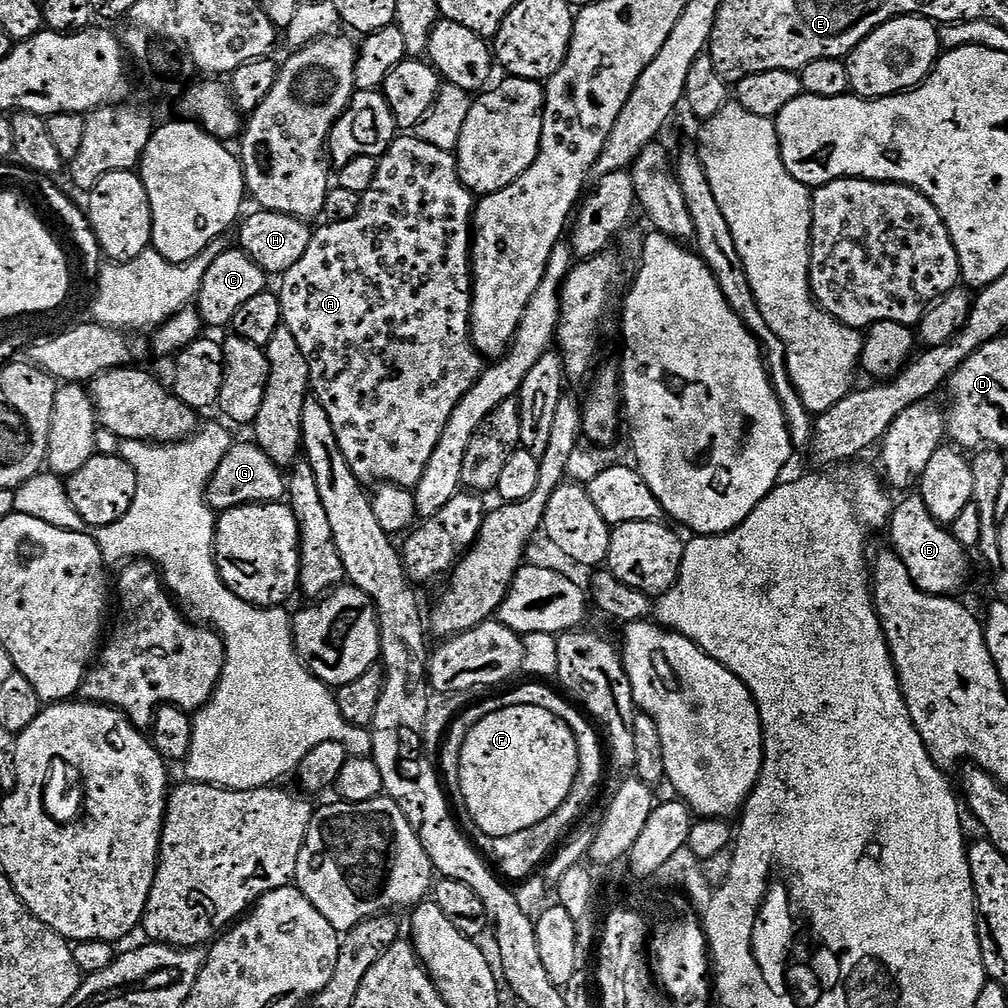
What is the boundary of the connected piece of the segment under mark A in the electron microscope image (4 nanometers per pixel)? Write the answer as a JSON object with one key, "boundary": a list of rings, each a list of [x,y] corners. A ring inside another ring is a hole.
{"boundary":[[[415,134],[397,135],[396,141],[379,157],[379,161],[378,174],[374,174],[370,190],[362,194],[360,213],[346,222],[325,223],[324,228],[317,227],[312,233],[310,246],[306,246],[306,254],[302,254],[302,258],[298,258],[298,262],[294,262],[294,266],[283,273],[281,280],[284,281],[278,287],[278,295],[283,327],[288,328],[294,338],[298,338],[302,358],[306,358],[308,363],[311,395],[322,402],[322,410],[326,410],[326,415],[330,417],[330,426],[334,426],[338,446],[342,446],[342,454],[350,470],[354,470],[356,477],[365,486],[379,482],[412,490],[422,474],[426,474],[430,454],[434,454],[434,446],[438,446],[438,438],[442,438],[442,430],[450,414],[454,414],[458,402],[480,381],[480,373],[486,367],[472,344],[474,193],[462,182],[455,155],[438,150],[438,146],[430,146],[430,142],[422,142]]]}

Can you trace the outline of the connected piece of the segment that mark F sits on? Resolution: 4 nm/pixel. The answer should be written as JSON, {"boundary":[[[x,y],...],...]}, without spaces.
{"boundary":[[[527,702],[522,706],[498,710],[473,726],[470,734],[466,734],[466,742],[460,751],[458,787],[464,808],[488,838],[518,834],[518,830],[538,826],[538,822],[550,818],[550,814],[566,802],[576,781],[580,757],[578,742],[570,726],[566,726],[566,722],[550,710],[542,710],[542,706]]]}

